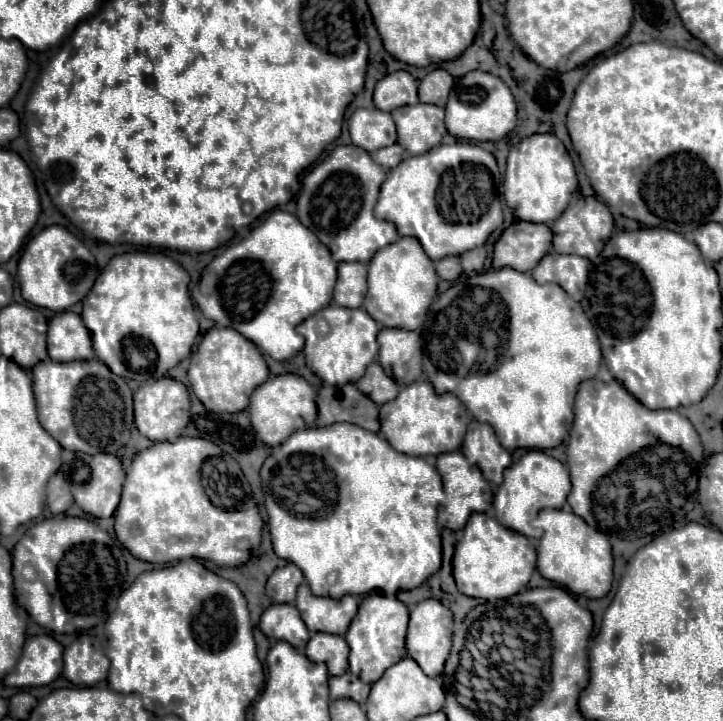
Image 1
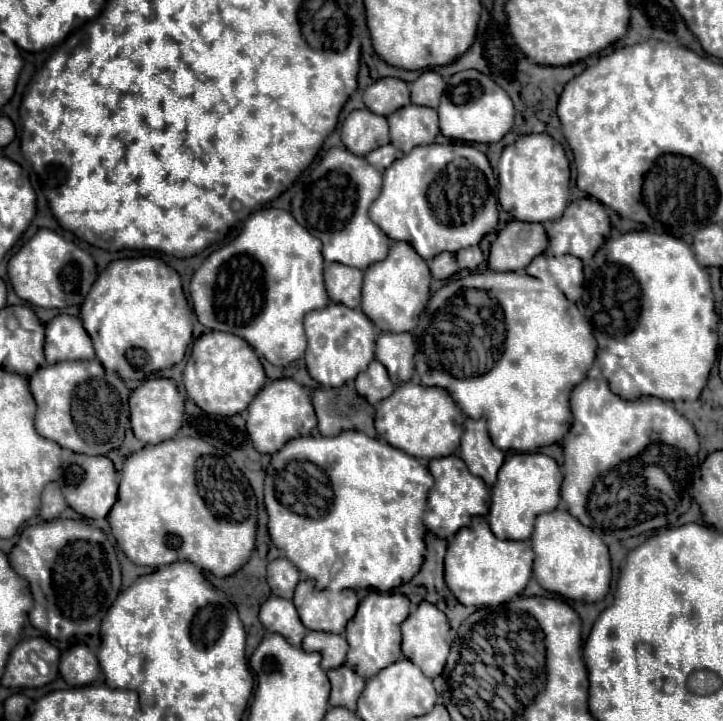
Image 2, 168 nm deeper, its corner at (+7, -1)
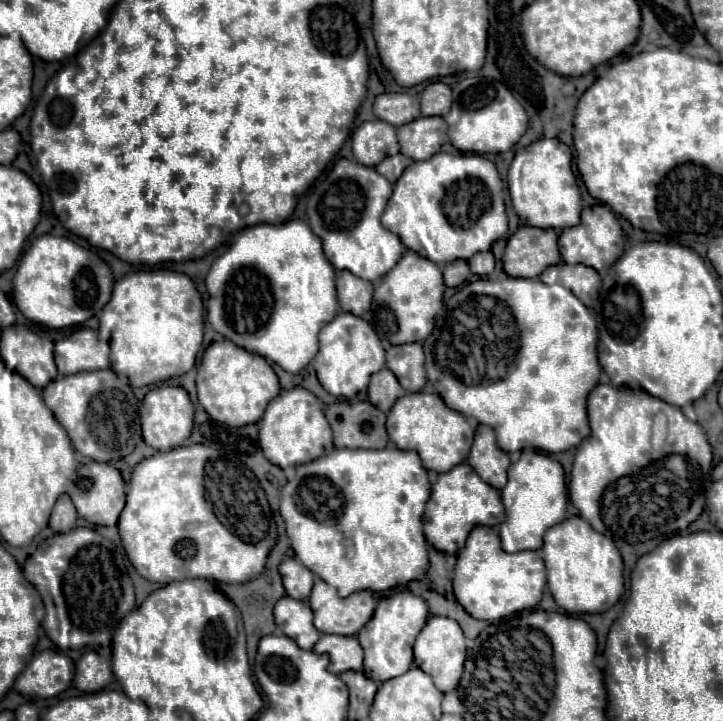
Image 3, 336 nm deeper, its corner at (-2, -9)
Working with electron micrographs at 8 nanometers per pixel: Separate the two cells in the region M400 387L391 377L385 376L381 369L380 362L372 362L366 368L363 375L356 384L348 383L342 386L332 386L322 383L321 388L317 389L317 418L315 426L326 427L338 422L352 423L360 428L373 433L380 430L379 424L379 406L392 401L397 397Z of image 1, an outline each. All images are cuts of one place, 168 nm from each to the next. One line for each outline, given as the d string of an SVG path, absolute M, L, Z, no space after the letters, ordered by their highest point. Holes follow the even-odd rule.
M372 362L366 368L365 375L355 384L364 396L370 397L374 403L379 406L392 401L397 397L400 387L396 384L391 377L385 376L384 371L381 369L380 362Z
M322 383L317 389L315 426L326 427L338 422L352 423L373 433L380 430L379 405L364 396L355 384L332 386Z

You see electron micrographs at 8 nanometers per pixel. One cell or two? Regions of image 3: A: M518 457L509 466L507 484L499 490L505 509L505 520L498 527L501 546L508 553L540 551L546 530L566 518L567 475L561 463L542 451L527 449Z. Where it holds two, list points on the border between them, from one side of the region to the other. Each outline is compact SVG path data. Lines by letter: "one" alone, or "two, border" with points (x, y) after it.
A: one

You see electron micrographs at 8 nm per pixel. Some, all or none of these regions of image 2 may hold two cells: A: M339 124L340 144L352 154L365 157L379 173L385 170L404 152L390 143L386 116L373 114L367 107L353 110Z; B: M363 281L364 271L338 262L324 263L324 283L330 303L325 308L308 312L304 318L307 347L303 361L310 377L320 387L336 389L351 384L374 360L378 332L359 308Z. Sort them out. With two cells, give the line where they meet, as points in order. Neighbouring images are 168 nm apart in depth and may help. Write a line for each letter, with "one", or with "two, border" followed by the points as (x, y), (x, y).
A: two, border (390, 143), (380, 145), (363, 156)
B: two, border (330, 301), (344, 305), (358, 308)

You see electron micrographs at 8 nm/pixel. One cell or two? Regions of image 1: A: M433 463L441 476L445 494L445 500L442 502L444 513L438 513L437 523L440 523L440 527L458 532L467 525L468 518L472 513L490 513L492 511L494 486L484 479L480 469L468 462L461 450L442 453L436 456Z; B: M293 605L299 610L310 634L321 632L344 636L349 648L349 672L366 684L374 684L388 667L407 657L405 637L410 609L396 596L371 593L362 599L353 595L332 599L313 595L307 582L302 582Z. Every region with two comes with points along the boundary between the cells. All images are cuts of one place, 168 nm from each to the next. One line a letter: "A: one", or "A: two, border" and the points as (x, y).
A: one
B: two, border (360, 598), (356, 612), (351, 618), (344, 636)

